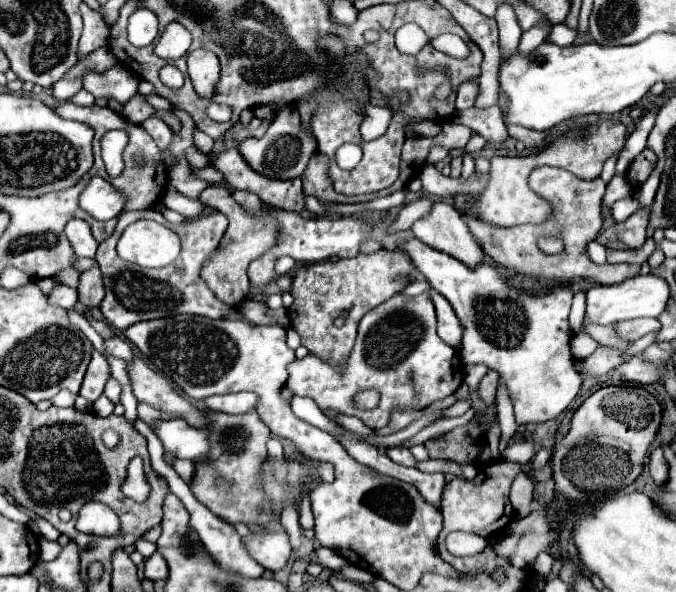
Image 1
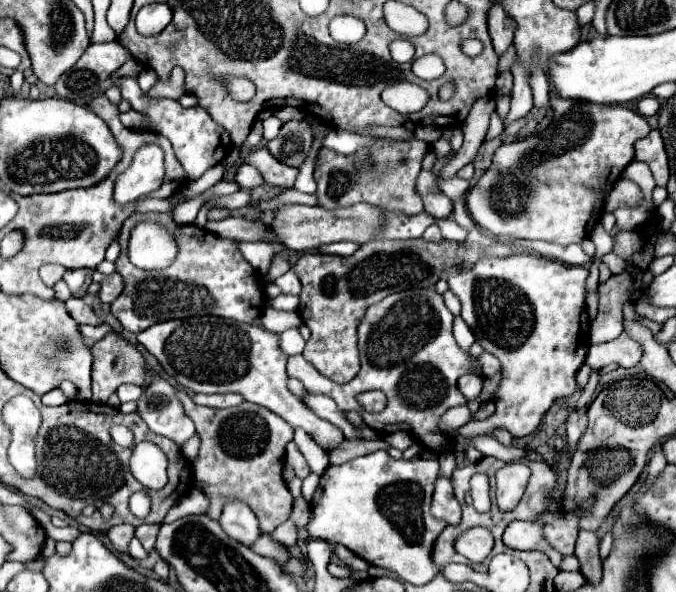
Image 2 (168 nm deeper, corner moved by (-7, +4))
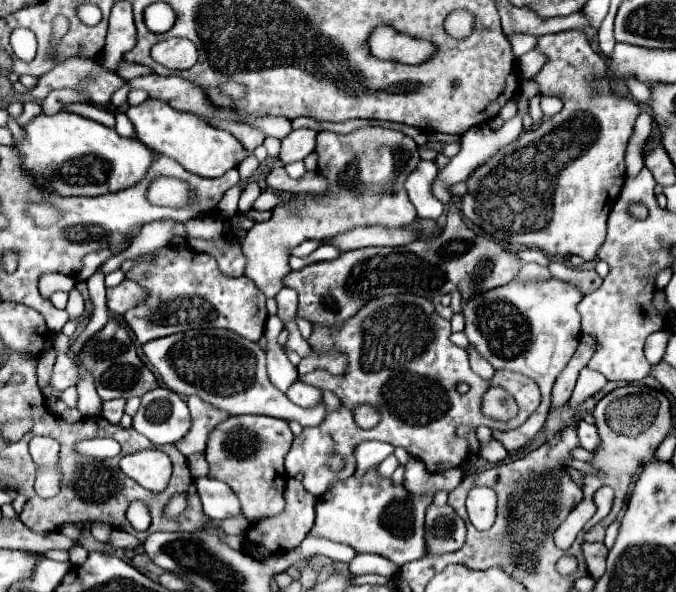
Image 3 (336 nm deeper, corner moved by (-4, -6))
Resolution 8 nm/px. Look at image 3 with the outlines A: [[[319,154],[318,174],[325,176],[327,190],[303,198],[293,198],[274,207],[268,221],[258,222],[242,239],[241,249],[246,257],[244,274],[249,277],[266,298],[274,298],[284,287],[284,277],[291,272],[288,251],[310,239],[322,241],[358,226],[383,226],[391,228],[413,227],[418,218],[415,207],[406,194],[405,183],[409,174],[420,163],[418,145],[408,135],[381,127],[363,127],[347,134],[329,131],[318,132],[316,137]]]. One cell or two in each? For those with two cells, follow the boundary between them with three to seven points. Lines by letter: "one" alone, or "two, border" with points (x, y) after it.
A: one

